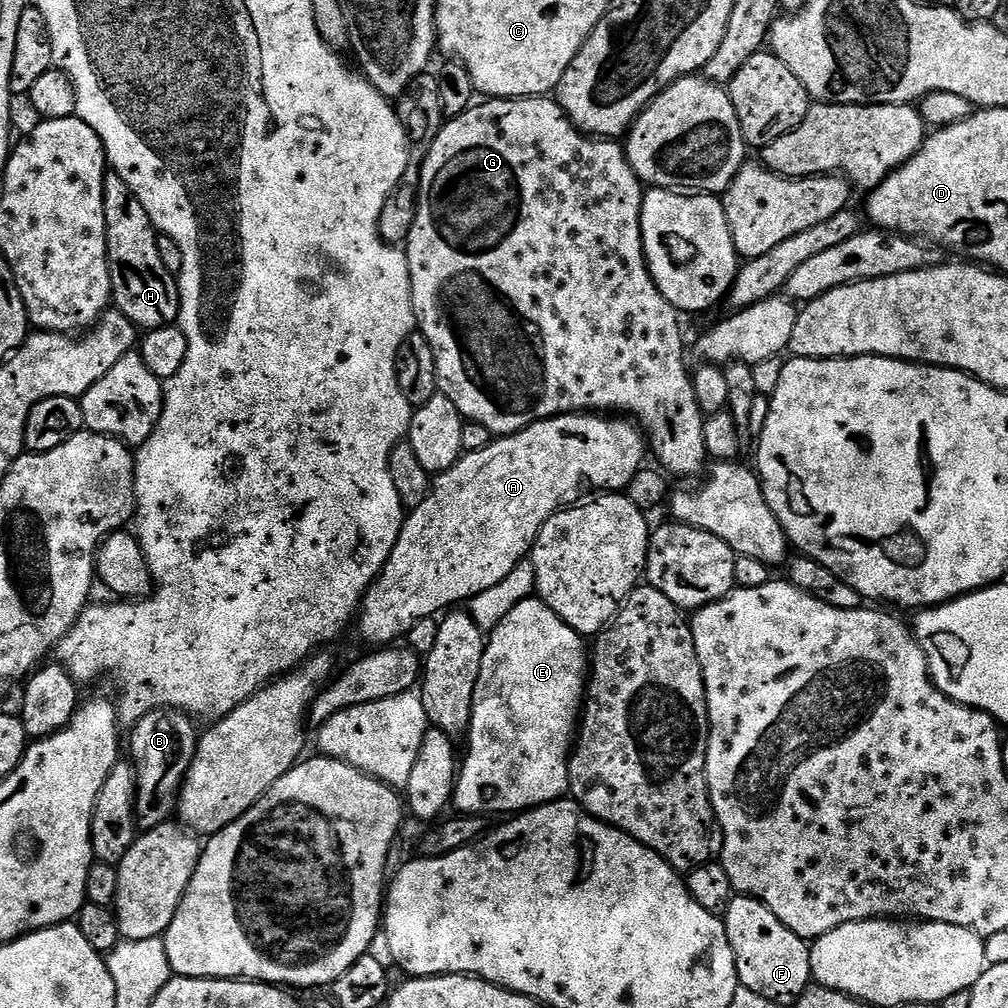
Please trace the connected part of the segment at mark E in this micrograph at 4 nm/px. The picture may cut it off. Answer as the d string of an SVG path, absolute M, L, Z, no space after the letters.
M529 598L518 602L518 606L514 606L514 610L510 610L510 614L506 614L506 618L502 618L502 622L498 627L492 629L490 635L487 637L484 645L484 657L482 658L482 670L478 674L478 686L474 690L474 702L476 703L472 707L472 725L468 728L468 735L466 737L466 743L468 743L468 757L463 757L462 763L458 768L458 779L456 782L456 792L452 795L452 804L454 805L455 811L460 814L489 814L488 812L508 812L507 814L519 814L527 812L533 808L540 807L541 804L551 804L553 800L559 800L569 791L570 785L568 783L568 762L574 751L574 737L578 732L578 721L582 716L582 705L586 700L586 685L590 680L590 652L589 649L584 649L586 644L585 637L581 636L580 633L572 629L569 624L564 621L563 618L554 610L550 610L548 605L539 598Z

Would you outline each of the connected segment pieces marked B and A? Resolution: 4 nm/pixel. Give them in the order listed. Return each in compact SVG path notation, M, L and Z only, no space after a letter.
M159 708L131 725L132 757L130 757L130 763L136 770L136 827L141 833L169 823L177 811L180 803L180 788L196 756L198 731L196 732L192 724L195 724L193 717L186 712L181 712L178 708Z
M569 414L566 416L553 416L550 420L539 420L537 424L532 424L513 436L502 436L493 439L490 446L486 446L477 452L464 452L454 467L445 472L439 473L431 481L430 491L422 506L411 509L407 513L404 525L400 531L398 542L386 562L386 566L376 577L376 582L368 587L362 601L362 607L358 613L358 624L360 620L360 636L364 640L369 640L372 646L388 646L399 638L407 637L408 631L418 622L439 617L445 610L453 606L463 605L478 594L490 590L490 586L498 586L514 566L518 566L521 560L531 553L532 546L535 544L542 526L555 516L557 512L571 508L581 499L580 491L595 493L597 490L607 490L609 493L616 494L621 490L627 489L628 483L638 474L640 469L645 467L644 452L646 456L646 436L635 423L627 424L624 418L609 418L604 414Z

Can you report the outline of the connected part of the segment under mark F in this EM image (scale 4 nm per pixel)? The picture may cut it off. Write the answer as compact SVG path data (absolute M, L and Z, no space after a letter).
M743 894L733 895L728 908L722 913L724 929L734 950L740 987L754 994L762 994L777 1006L795 1005L798 998L813 983L809 941L803 940L790 926L778 922L778 914L762 900Z

